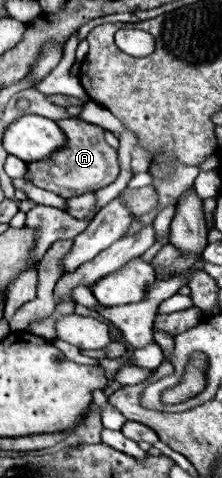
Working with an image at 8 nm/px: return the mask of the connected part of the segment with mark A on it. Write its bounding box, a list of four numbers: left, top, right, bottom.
[28,117,118,199]

